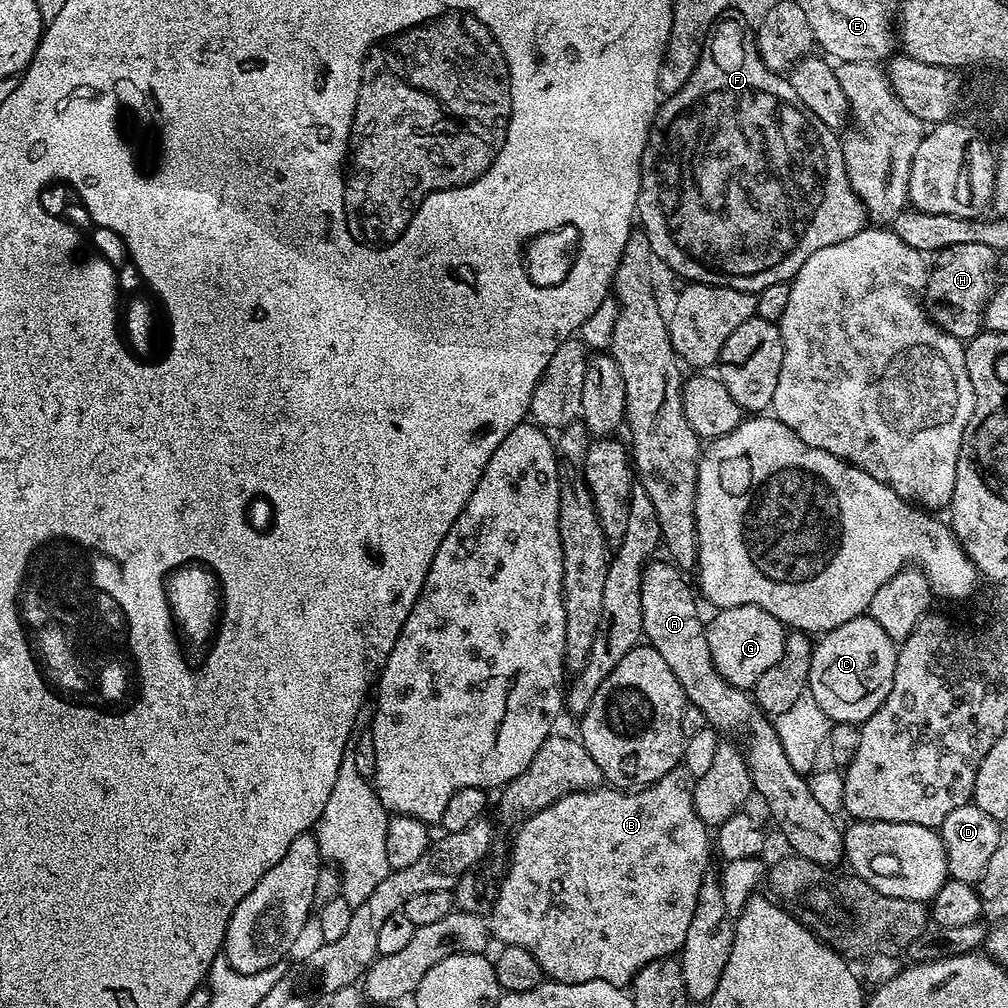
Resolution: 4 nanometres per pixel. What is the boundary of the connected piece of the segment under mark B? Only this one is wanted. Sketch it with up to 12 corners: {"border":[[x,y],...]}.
{"border":[[692,784],[515,829],[490,936],[557,984],[675,957],[709,871]]}

